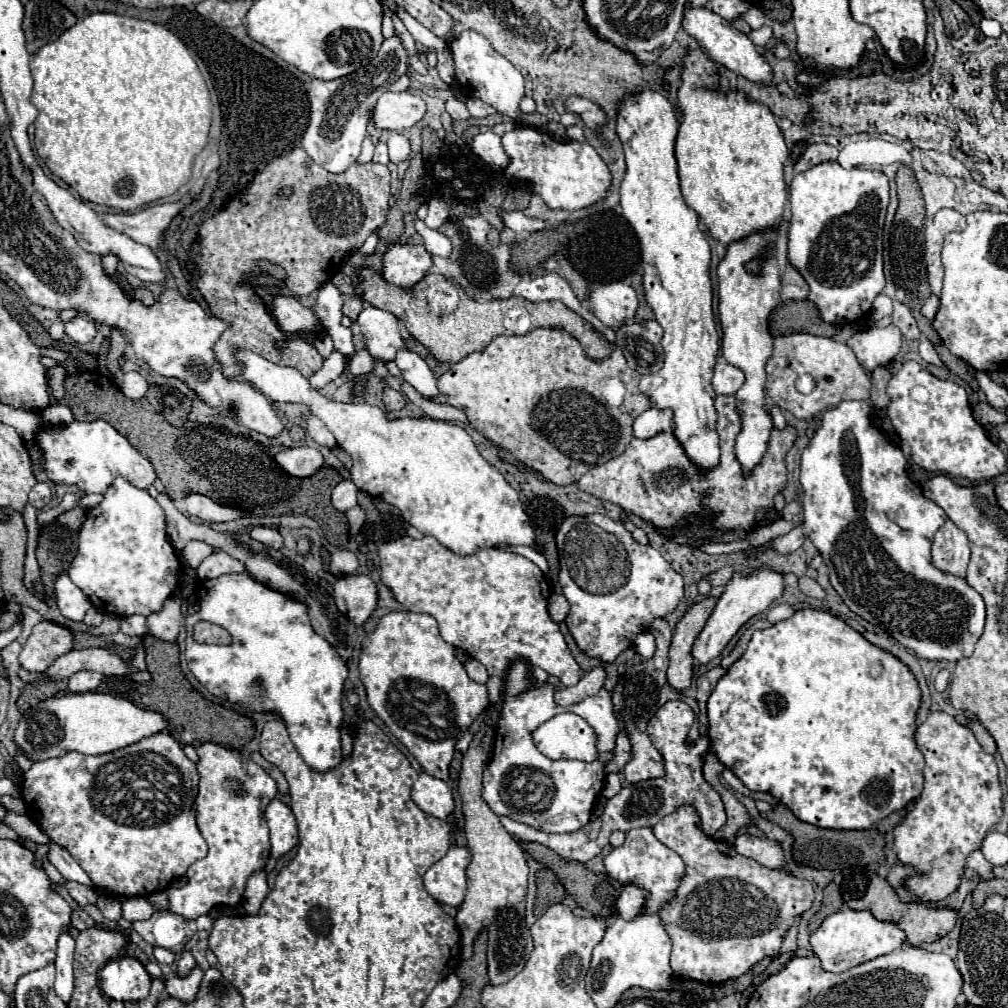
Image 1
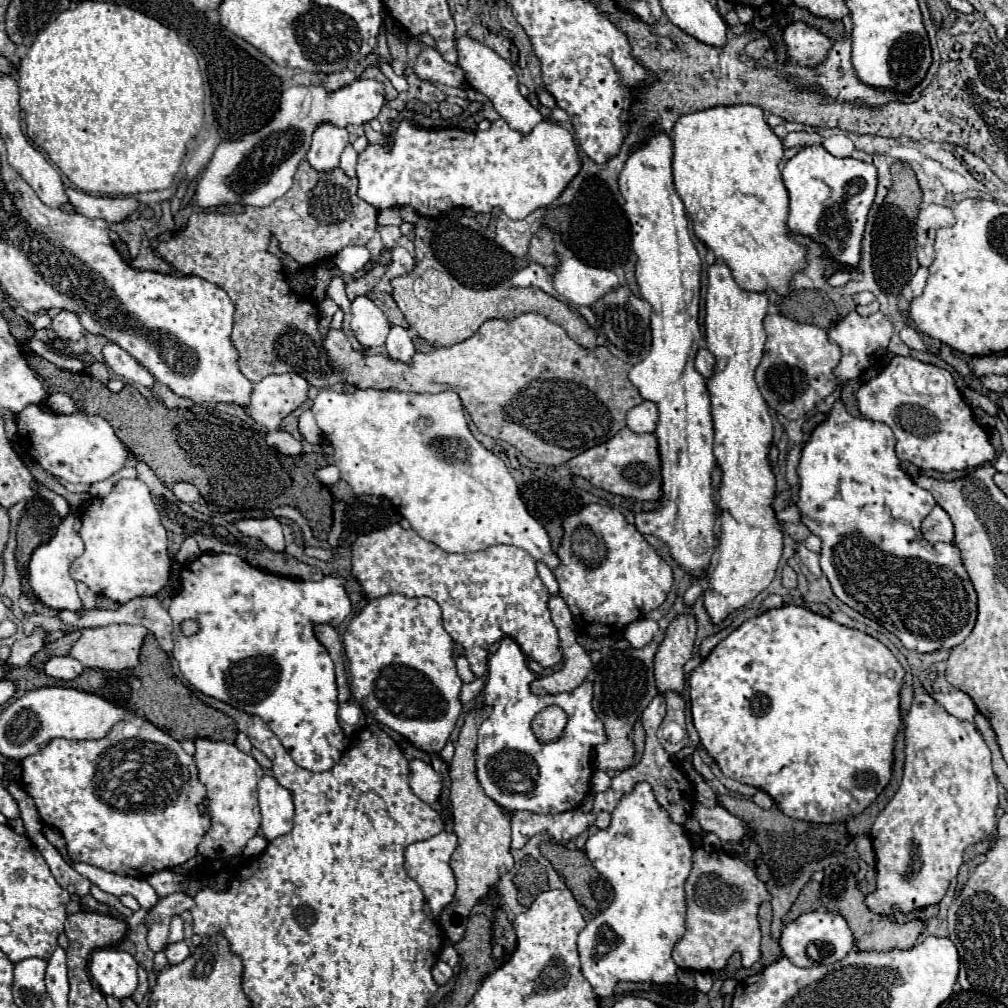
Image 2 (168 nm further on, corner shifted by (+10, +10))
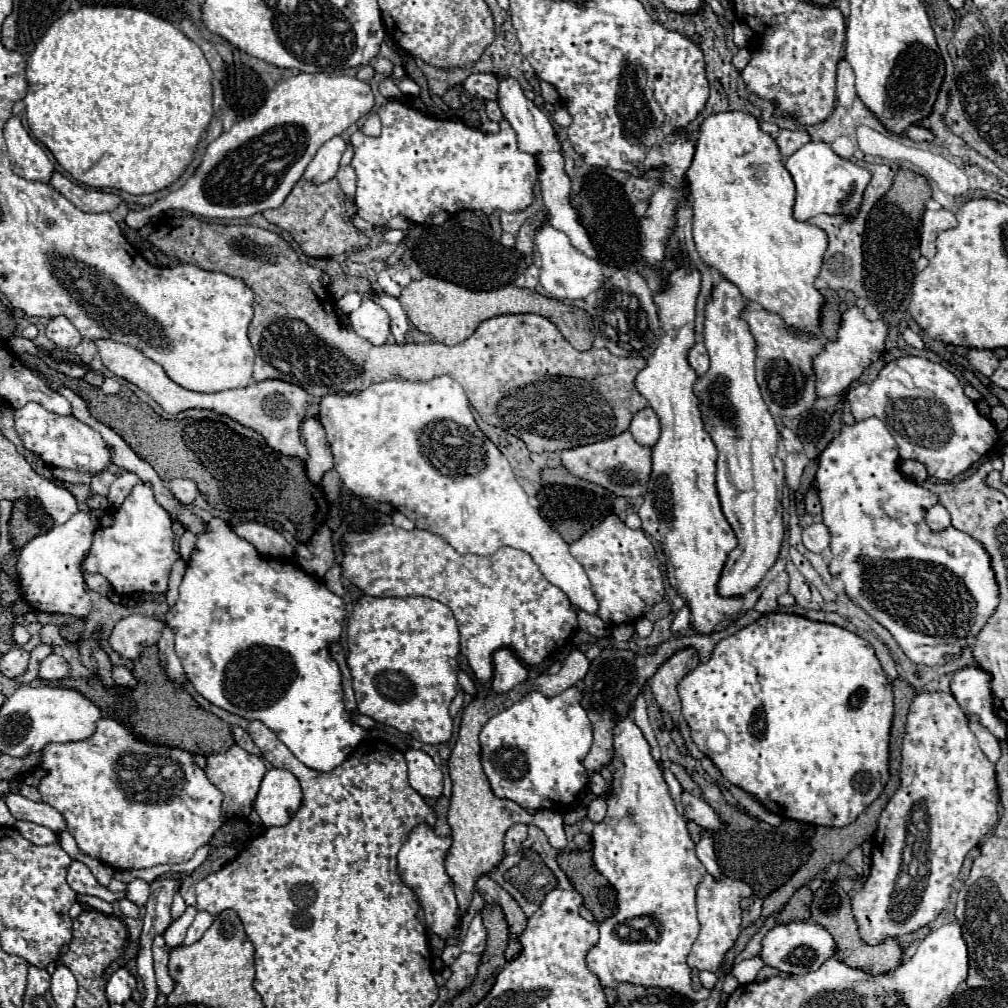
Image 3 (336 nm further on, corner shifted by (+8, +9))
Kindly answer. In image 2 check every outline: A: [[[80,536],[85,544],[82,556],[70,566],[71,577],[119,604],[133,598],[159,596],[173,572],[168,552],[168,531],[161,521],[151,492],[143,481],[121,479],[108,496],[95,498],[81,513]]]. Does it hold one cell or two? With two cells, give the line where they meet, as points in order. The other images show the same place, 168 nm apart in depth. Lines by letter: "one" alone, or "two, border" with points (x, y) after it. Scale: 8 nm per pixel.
A: one

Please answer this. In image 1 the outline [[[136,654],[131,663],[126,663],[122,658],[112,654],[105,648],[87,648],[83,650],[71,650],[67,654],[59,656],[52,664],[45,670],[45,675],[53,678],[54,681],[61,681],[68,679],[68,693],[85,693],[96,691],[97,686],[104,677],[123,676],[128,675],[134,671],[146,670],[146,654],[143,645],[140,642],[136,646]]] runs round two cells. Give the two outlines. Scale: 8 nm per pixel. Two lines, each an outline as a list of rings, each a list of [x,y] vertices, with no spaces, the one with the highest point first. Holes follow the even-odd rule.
[[[140,642],[135,649],[136,654],[131,663],[124,662],[105,648],[74,649],[54,660],[44,674],[54,681],[61,681],[82,670],[99,672],[103,677],[127,676],[134,671],[145,671],[146,654],[142,643]]]
[[[82,670],[76,672],[68,679],[68,693],[85,693],[96,691],[97,686],[103,679],[99,672]]]

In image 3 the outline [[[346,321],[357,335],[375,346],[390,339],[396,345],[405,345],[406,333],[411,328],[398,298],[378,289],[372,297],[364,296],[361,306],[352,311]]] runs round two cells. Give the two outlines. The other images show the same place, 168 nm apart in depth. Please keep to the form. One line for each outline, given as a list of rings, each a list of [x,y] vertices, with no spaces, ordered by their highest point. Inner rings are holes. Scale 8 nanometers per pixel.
[[[378,289],[372,295],[372,298],[390,317],[390,336],[392,341],[396,345],[405,345],[406,333],[409,332],[411,324],[398,298],[381,292]]]
[[[364,296],[361,306],[352,311],[346,321],[357,335],[375,346],[388,343],[391,339],[390,317],[372,297]]]

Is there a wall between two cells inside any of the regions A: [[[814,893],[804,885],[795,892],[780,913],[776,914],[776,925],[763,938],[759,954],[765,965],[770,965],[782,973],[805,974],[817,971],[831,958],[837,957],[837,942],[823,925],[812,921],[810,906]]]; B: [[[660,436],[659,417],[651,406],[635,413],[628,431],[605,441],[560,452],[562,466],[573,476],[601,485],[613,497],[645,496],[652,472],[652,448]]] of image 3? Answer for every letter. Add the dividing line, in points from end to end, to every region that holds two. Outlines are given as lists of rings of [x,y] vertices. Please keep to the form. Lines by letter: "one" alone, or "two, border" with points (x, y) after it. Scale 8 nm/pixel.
A: two, border (810, 918), (793, 920), (776, 924)
B: two, border (629, 430), (640, 444), (651, 448)

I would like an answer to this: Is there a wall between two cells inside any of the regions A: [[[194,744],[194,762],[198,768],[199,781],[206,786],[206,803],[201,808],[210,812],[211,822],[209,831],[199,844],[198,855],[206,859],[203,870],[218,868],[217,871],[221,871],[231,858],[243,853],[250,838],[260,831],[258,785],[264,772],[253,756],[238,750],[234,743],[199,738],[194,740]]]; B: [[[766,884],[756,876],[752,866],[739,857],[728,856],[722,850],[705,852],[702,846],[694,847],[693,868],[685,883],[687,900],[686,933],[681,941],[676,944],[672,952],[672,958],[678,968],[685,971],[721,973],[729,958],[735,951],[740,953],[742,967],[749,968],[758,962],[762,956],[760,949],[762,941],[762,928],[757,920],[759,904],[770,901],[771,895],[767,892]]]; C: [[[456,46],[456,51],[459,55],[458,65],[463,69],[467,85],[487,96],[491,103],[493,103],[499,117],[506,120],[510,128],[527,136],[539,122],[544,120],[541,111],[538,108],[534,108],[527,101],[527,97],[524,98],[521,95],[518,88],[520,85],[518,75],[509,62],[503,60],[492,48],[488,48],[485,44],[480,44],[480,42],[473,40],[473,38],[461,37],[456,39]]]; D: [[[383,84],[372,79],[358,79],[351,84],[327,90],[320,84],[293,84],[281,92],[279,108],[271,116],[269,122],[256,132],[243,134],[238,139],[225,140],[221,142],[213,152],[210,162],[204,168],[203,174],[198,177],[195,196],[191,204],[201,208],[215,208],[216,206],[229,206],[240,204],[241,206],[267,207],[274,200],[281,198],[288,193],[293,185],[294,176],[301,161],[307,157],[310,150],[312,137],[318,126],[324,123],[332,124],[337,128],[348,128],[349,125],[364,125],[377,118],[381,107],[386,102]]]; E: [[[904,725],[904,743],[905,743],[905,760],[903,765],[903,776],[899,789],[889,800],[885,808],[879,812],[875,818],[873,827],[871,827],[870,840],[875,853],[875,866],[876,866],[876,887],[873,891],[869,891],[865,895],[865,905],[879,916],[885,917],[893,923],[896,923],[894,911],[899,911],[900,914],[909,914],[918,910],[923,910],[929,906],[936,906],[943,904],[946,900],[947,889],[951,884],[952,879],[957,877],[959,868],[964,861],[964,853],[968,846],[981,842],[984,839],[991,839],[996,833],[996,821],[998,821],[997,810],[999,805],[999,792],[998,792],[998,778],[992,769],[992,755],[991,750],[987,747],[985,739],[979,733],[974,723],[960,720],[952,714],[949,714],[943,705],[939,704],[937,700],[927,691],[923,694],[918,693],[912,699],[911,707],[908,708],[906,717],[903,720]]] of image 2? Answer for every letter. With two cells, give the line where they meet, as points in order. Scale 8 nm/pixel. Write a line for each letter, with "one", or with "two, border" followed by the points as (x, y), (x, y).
A: one
B: one
C: one
D: one
E: one

